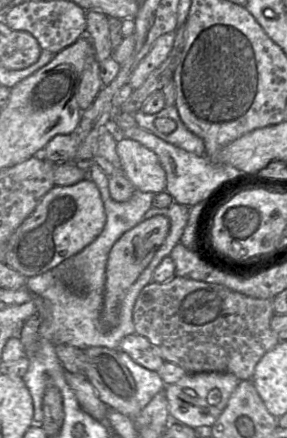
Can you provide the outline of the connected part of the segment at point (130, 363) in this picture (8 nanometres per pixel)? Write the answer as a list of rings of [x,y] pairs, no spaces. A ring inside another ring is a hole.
[[[119,351],[119,357],[132,375],[138,404],[144,409],[156,394],[165,389],[166,385],[157,372],[137,364],[126,352]]]

